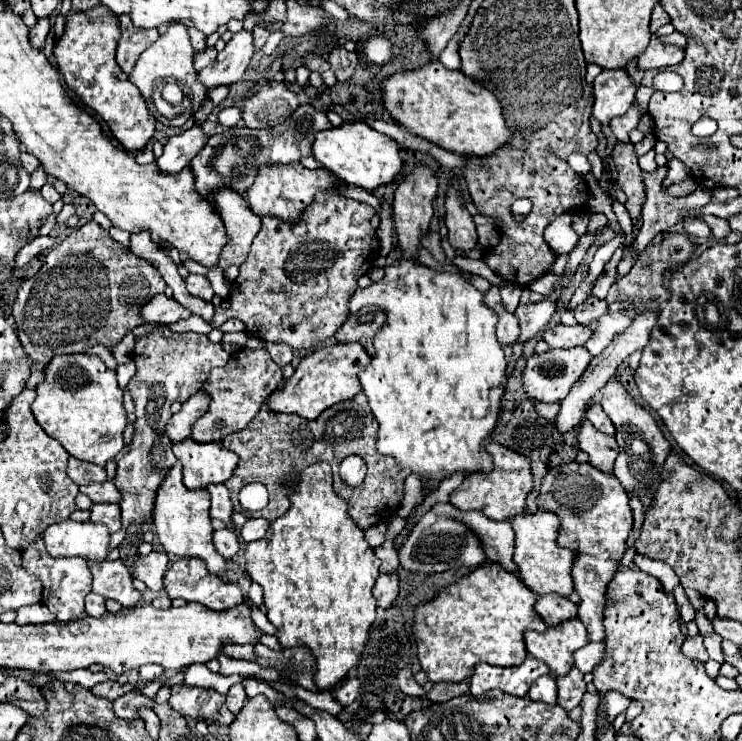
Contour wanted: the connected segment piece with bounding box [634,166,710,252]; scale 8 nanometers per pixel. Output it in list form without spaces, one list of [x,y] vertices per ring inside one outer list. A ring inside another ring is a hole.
[[[658,166],[654,172],[642,172],[644,186],[646,186],[646,204],[642,208],[642,230],[636,238],[634,250],[642,252],[646,244],[660,232],[674,228],[680,218],[686,218],[690,210],[706,206],[710,200],[710,192],[706,188],[696,188],[686,198],[672,198],[664,192],[660,182],[664,180],[668,166]]]

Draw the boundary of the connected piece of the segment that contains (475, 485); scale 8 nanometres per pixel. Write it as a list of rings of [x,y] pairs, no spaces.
[[[488,442],[486,450],[494,458],[494,468],[488,474],[476,472],[466,476],[466,480],[456,488],[456,492],[450,496],[450,502],[460,510],[478,510],[486,518],[492,520],[510,520],[524,512],[524,502],[528,492],[532,490],[534,476],[530,472],[530,458],[524,454],[518,454],[498,442]]]

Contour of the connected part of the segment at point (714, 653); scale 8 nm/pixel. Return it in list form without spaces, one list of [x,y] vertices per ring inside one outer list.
[[[710,634],[710,636],[704,636],[704,646],[710,654],[712,660],[724,664],[724,652],[722,652],[722,638],[718,634]]]

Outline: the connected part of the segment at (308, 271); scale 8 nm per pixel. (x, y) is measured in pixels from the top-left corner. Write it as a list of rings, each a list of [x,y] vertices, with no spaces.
[[[324,192],[316,194],[298,224],[262,218],[262,228],[230,290],[228,318],[242,320],[250,336],[300,350],[334,336],[348,318],[348,300],[358,290],[358,278],[374,266],[380,252],[370,226],[372,216],[368,204]]]

